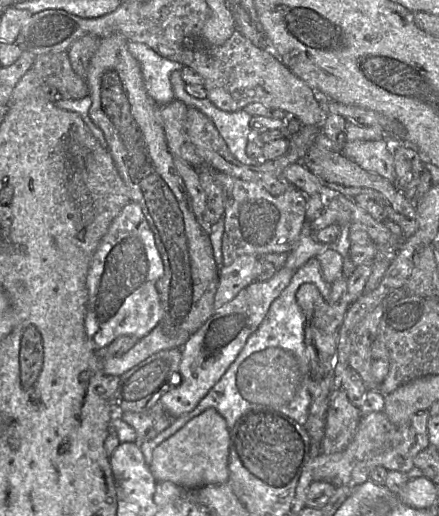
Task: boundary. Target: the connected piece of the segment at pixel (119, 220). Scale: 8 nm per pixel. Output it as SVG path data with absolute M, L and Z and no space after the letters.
M131 201L112 221L88 269L84 327L95 350L107 347L119 336L141 339L160 323L163 309L156 282L163 273L164 264L153 232L140 205Z

